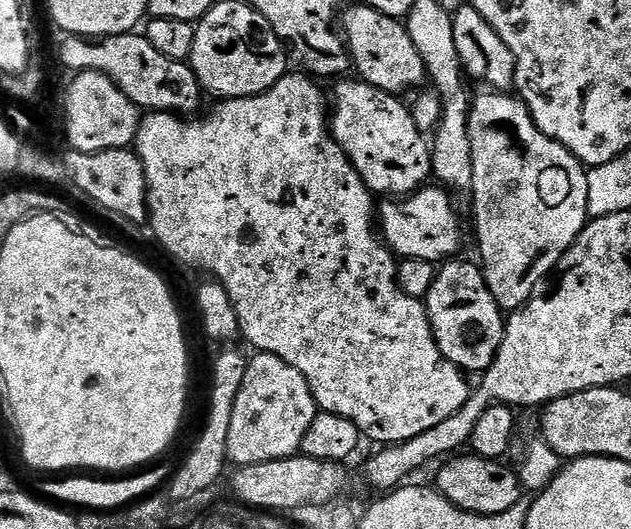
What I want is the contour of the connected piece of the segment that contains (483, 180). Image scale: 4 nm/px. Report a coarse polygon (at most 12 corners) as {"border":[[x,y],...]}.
{"border":[[522,98],[470,99],[469,195],[500,310],[589,221],[588,167]]}

